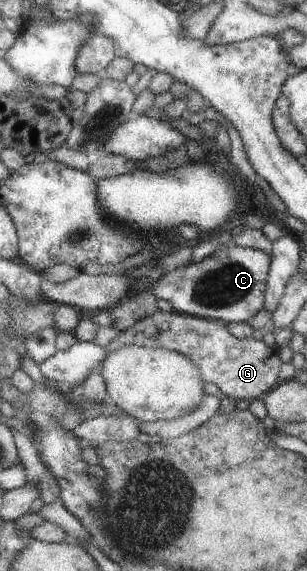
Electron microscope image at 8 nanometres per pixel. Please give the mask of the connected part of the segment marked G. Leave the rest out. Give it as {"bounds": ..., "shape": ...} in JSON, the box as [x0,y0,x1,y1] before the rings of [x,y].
{"bounds":[104,309,282,401],"shape":[[[157,309],[153,315],[121,330],[104,348],[110,352],[129,344],[165,348],[182,353],[199,368],[200,376],[205,383],[217,385],[225,396],[233,397],[235,400],[252,401],[260,398],[280,383],[278,373],[282,362],[277,353],[278,349],[271,349],[263,340],[256,340],[253,337],[235,338],[223,321]]]}

